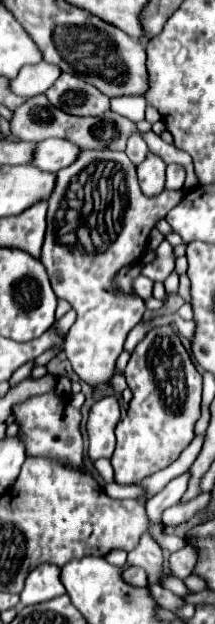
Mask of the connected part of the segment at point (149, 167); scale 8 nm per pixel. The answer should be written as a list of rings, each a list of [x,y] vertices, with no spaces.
[[[149,154],[147,160],[137,166],[139,186],[145,196],[157,196],[165,190],[165,168],[167,164],[161,162],[161,158],[157,158],[155,154]]]

